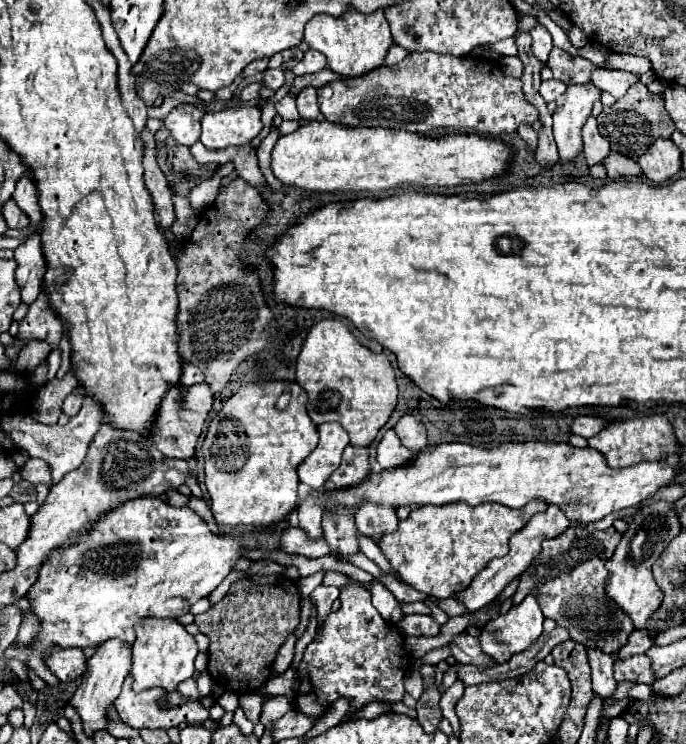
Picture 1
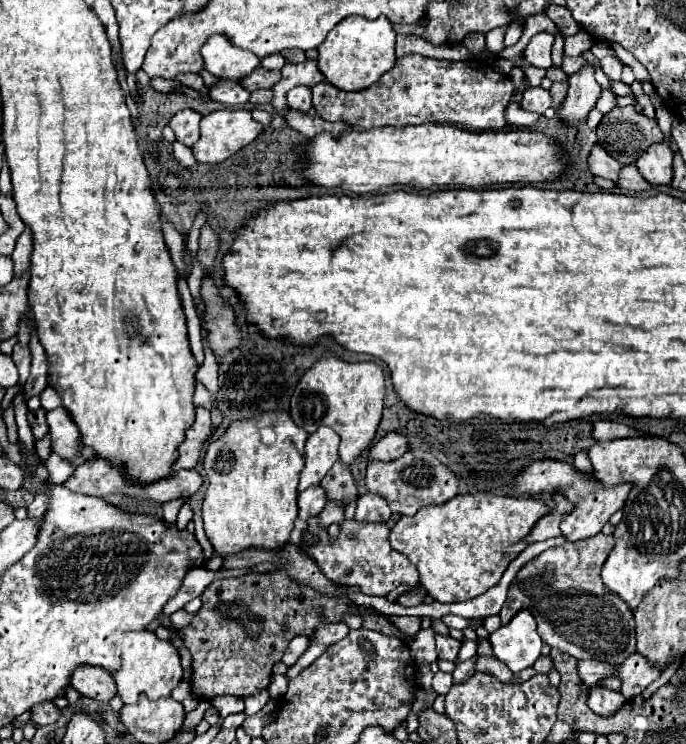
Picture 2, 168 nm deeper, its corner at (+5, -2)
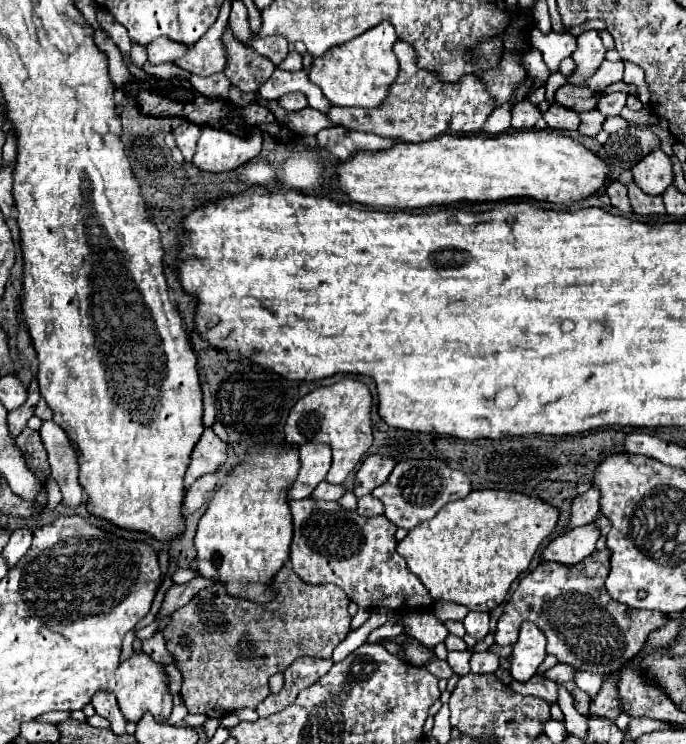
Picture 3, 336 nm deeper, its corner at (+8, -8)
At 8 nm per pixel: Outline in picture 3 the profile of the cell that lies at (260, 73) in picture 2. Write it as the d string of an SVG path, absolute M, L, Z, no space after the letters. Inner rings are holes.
M230 28L224 34L224 44L228 48L228 66L224 70L226 78L242 92L246 94L256 94L258 88L268 80L268 76L276 70L276 66L252 52L246 50L242 44L238 44L230 32Z

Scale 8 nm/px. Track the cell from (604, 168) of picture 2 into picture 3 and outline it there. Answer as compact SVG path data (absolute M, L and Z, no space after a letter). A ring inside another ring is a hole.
M614 180L612 184L608 184L606 188L608 196L610 196L610 202L612 206L616 206L620 212L624 214L632 214L632 208L630 208L630 200L628 200L628 194L626 194L626 186L620 184L618 180Z

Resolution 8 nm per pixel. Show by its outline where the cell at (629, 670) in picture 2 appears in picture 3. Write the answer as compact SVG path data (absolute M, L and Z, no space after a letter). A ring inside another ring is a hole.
M610 674L604 680L598 696L592 700L590 714L592 716L604 716L604 718L616 720L620 710L622 710L622 706L618 704L618 676Z

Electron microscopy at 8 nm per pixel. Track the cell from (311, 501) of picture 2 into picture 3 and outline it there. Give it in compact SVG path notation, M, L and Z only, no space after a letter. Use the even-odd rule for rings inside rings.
M322 482L318 488L314 488L314 492L310 494L312 500L324 500L324 502L330 502L330 500L338 500L346 490L342 486L332 486L330 482Z

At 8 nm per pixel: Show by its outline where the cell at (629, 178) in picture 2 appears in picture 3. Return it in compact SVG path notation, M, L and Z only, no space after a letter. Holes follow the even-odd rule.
M634 182L628 184L628 198L630 198L632 208L634 208L636 214L642 214L642 216L664 214L662 196L650 196L650 194L642 192Z

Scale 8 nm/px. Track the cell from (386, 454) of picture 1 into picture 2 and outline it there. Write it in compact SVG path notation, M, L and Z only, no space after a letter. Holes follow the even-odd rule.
M407 450L397 462L371 462L367 466L365 486L369 492L377 492L385 496L393 514L399 516L415 516L419 508L429 504L443 504L459 494L461 478L443 466L431 452L423 450Z

